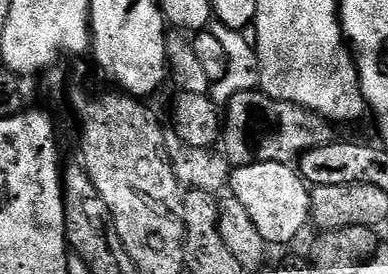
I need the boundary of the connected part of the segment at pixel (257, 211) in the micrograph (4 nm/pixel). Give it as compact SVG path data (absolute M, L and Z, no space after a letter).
M252 162L250 166L239 166L232 171L228 189L232 197L247 208L259 236L267 244L273 242L281 246L284 242L293 242L301 234L301 229L310 225L309 192L310 187L292 165L283 162Z

